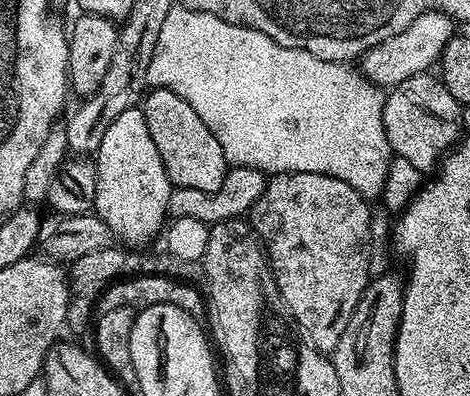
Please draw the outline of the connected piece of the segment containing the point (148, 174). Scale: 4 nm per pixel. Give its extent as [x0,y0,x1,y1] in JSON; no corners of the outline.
[93,106,173,248]

